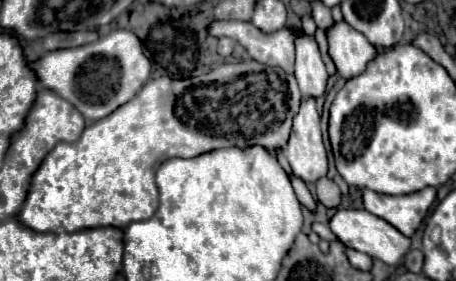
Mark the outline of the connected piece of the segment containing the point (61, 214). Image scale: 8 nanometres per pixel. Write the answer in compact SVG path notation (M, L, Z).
M253 59L241 63L221 63L209 73L193 79L157 77L150 79L141 91L113 115L99 119L85 127L81 139L75 143L57 143L57 147L43 159L41 167L31 179L27 201L19 213L19 221L33 231L53 231L57 235L73 233L89 227L127 227L129 223L151 219L157 205L155 171L167 159L191 159L225 147L253 147L261 145L267 151L283 149L289 141L291 121L301 107L301 91L293 75L279 67L265 67Z

